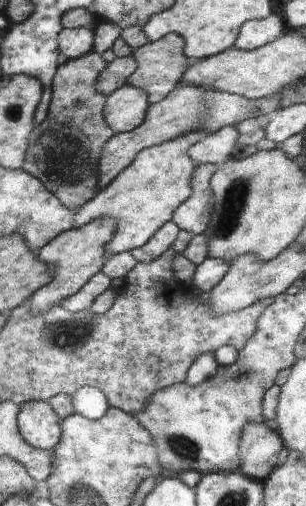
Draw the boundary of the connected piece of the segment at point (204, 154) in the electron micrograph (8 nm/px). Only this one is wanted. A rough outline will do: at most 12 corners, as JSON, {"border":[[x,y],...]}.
{"border":[[236,126],[208,133],[190,149],[199,164],[219,169],[234,151]]}

